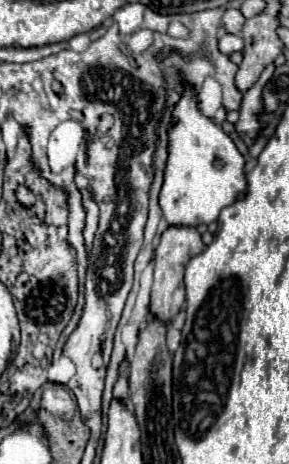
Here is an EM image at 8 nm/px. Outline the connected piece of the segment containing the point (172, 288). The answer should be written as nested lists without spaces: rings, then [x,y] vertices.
[[[168,227],[162,233],[160,245],[154,251],[154,285],[152,285],[152,299],[150,299],[150,313],[160,321],[170,323],[180,307],[184,305],[186,291],[184,291],[184,267],[186,263],[204,249],[202,237],[194,227]]]

